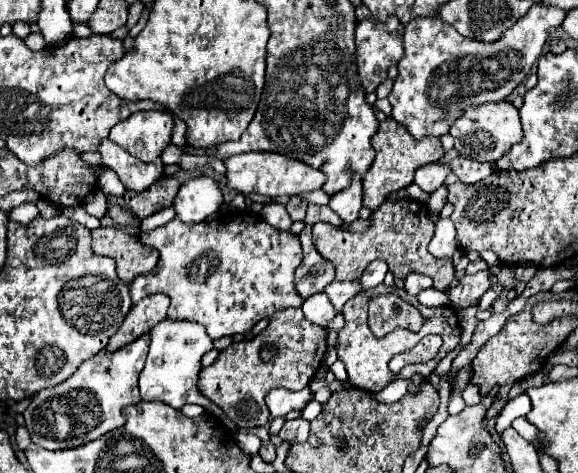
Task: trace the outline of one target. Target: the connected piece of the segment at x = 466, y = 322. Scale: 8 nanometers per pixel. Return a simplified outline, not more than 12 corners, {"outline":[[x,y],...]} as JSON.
{"outline":[[479,302],[457,312],[462,329],[460,344],[470,343],[478,319]]}

